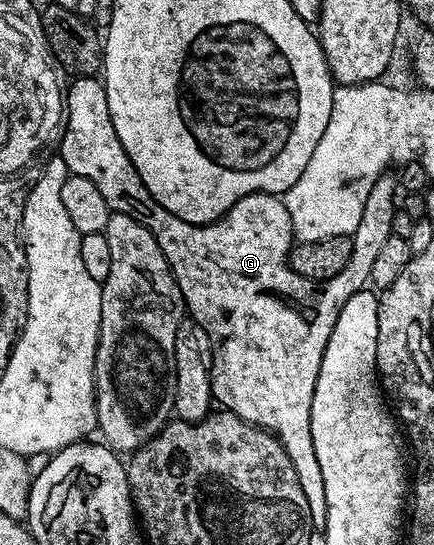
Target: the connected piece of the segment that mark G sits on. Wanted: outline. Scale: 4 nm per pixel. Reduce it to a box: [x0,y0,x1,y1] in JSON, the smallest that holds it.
[59,77,399,526]

